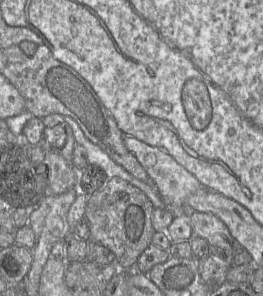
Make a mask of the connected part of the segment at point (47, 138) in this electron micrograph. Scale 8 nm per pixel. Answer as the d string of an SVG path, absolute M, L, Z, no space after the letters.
M50 114L41 118L44 130L37 145L46 152L52 152L62 156L69 165L73 165L73 149L76 144L73 132L69 124L61 114Z

